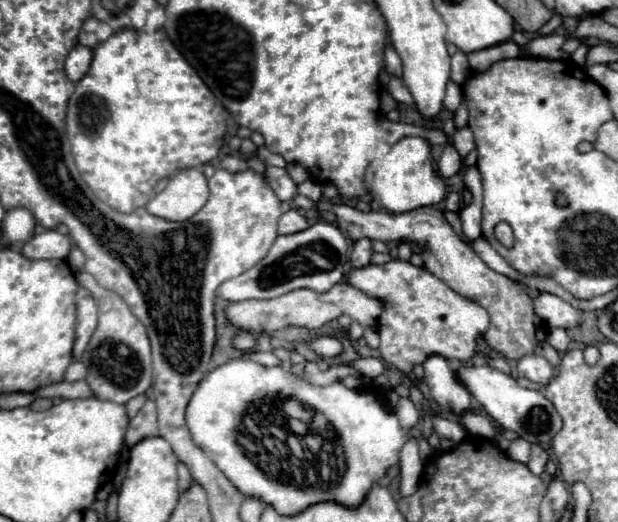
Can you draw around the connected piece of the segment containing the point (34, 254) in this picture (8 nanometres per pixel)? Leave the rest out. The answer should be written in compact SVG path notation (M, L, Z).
M44 230L40 234L34 234L22 248L20 252L26 258L32 260L42 260L42 258L66 258L70 248L72 248L72 238L68 234L60 234L58 230Z

